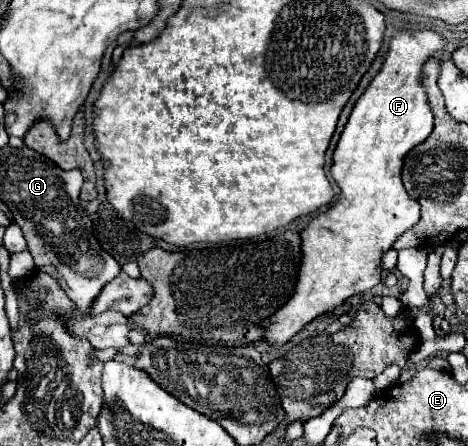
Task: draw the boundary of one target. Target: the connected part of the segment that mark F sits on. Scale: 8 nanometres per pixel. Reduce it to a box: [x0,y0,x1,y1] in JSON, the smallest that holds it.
[268,29,446,345]

